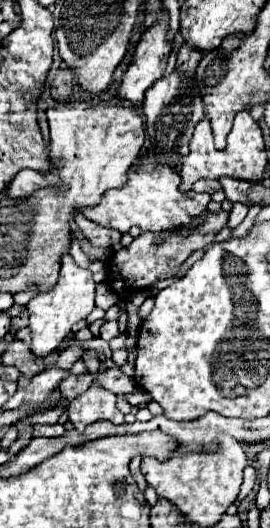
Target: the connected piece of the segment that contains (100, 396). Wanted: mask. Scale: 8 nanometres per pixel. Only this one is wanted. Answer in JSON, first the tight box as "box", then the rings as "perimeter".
{"box":[68,380,124,432],"perimeter":[[[96,380],[92,386],[76,396],[68,404],[68,416],[70,422],[76,426],[78,432],[84,430],[86,424],[92,424],[96,420],[110,420],[114,424],[124,424],[124,414],[116,408],[118,396],[106,388],[102,388]]]}

